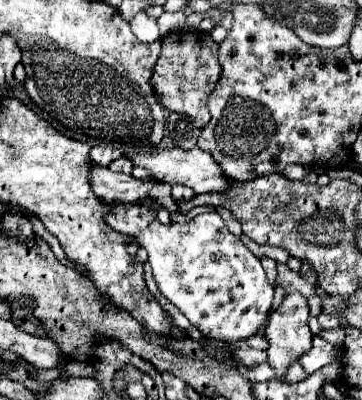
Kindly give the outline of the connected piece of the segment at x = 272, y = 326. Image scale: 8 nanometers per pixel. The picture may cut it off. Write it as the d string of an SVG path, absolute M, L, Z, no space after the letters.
M290 293L284 297L282 305L270 313L268 317L268 327L264 329L264 335L270 343L268 347L268 363L270 367L276 371L278 377L286 375L286 369L298 361L306 351L310 351L310 343L312 343L312 333L308 329L308 303L306 297L300 293Z

